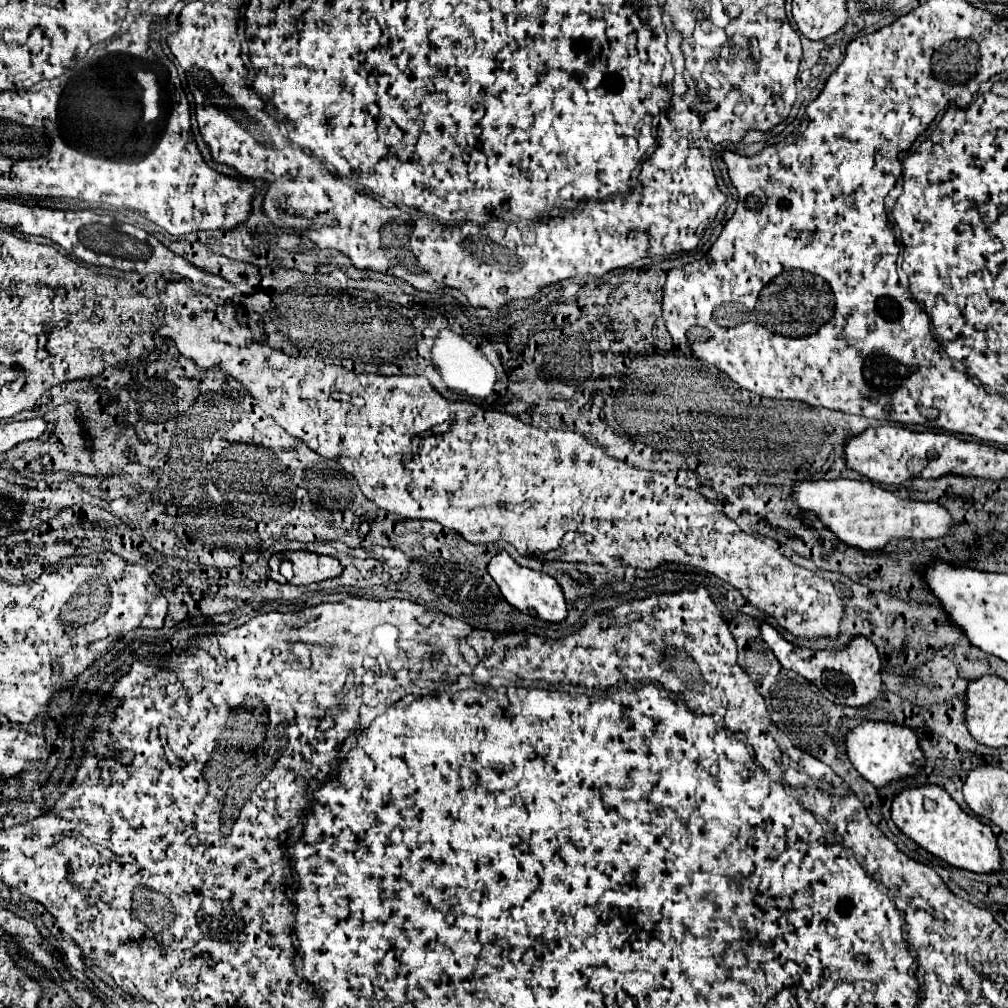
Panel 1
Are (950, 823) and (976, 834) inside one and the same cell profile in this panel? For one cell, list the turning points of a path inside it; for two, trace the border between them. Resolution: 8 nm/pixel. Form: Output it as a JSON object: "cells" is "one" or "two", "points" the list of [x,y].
{"cells":"one","points":[[959,826]]}

